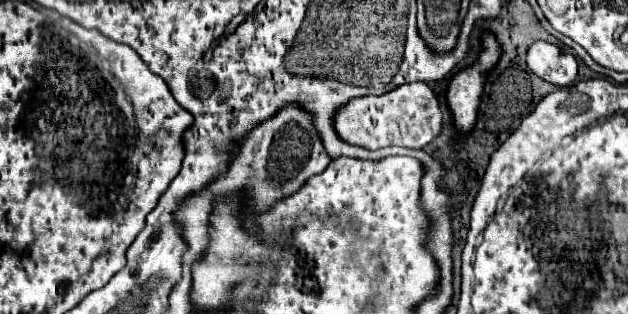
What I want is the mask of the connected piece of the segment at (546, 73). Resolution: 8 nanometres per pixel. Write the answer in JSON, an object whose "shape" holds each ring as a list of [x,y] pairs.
{"shape":[[[536,41],[530,45],[526,63],[538,77],[558,87],[570,85],[578,75],[576,57],[564,55],[560,47],[546,41]]]}

